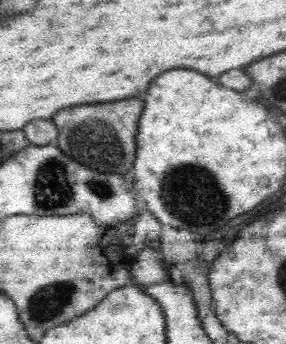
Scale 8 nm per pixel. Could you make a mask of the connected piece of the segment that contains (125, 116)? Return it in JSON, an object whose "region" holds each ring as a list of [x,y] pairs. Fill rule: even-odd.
{"region":[[[128,98],[106,104],[82,104],[60,110],[54,116],[58,129],[57,147],[66,156],[98,173],[129,176],[136,158],[136,132],[144,112],[144,100]]]}

